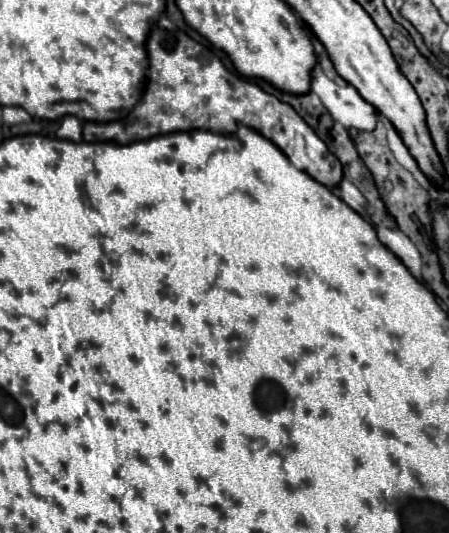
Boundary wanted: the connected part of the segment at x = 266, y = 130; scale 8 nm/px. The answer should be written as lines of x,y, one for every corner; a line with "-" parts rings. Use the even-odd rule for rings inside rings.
159,26
151,28
145,42
149,56
149,72
145,78
145,90
141,100
131,110
127,120
119,122
85,122
85,142
115,140
129,144
173,130
211,130
211,132
235,132
237,126
249,126
271,140
281,152
311,178
333,188
343,176
343,168
327,144
305,124
305,120
277,96
265,92
257,84
245,82
225,68
225,64
209,48
189,38
185,32
169,32
-
141,124
141,126
131,126
-
337,164
337,166
335,166

